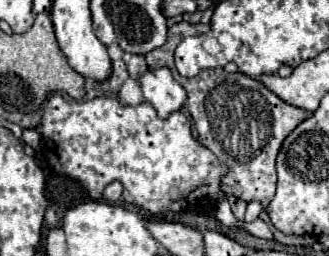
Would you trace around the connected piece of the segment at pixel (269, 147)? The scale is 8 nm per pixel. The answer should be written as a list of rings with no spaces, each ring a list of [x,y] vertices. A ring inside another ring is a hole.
[[[177,23],[169,29],[167,43],[151,51],[151,55],[145,55],[145,61],[149,69],[167,67],[173,73],[173,77],[185,87],[189,95],[185,107],[191,113],[195,127],[199,131],[199,143],[207,147],[227,167],[227,173],[221,177],[221,191],[225,195],[235,195],[245,203],[259,201],[265,209],[275,195],[275,157],[281,149],[281,143],[303,119],[309,119],[313,113],[281,101],[261,81],[247,77],[243,73],[227,73],[219,67],[211,75],[199,75],[193,79],[181,77],[173,63],[175,47],[183,41],[183,37],[203,35],[209,29],[211,25],[203,23]]]

